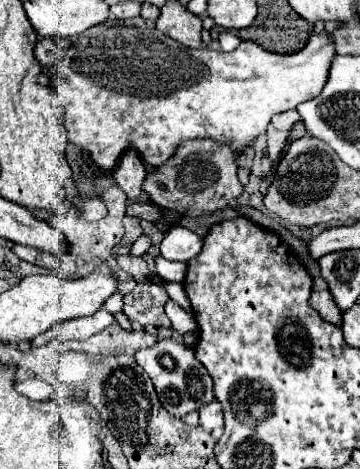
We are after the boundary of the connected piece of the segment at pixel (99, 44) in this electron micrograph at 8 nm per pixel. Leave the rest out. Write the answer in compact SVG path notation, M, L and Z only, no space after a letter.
M137 16L137 18L129 18L129 20L105 20L105 22L101 22L101 24L97 24L97 26L93 26L93 28L89 28L89 30L85 30L85 40L83 40L83 36L79 36L79 40L77 40L77 44L71 44L71 46L69 46L69 48L61 48L61 60L59 60L59 62L57 62L57 64L55 64L55 66L53 66L53 70L55 70L55 76L57 76L57 78L61 78L61 82L51 82L51 88L53 88L53 90L55 90L55 92L57 92L57 96L59 96L59 98L61 98L61 100L63 100L63 126L65 126L65 130L67 130L67 134L65 134L65 136L67 136L67 146L65 146L65 158L66 158L66 157L67 157L67 156L66 156L66 155L67 155L67 147L68 147L68 145L69 145L69 144L70 144L70 143L69 143L69 142L71 142L71 144L73 144L73 146L77 146L77 148L81 148L81 150L85 150L85 152L89 152L89 156L91 156L91 160L93 160L93 162L95 162L95 166L97 166L97 168L101 168L101 170L103 170L103 172L113 172L113 170L115 170L115 168L117 168L117 164L119 164L119 160L121 160L121 156L123 156L123 154L125 154L125 152L129 152L129 150L135 150L135 152L137 152L137 154L139 154L139 156L141 156L141 160L143 160L143 162L147 162L147 164L151 164L151 166L153 166L153 168L159 168L159 166L161 166L161 164L165 164L165 162L167 162L167 160L169 160L169 158L171 158L171 156L173 156L173 154L175 154L175 150L177 150L177 146L179 146L179 144L181 144L181 142L185 142L185 140L195 140L195 138L213 138L213 140L215 140L215 142L219 142L219 144L227 144L227 146L229 146L229 148L231 148L231 150L233 150L233 152L235 152L235 154L237 154L237 156L239 156L239 154L243 154L243 152L245 152L245 148L247 148L247 146L249 146L249 144L251 144L251 142L253 142L253 140L255 140L255 138L257 138L257 136L259 136L259 134L263 134L263 132L265 132L265 128L267 128L267 124L269 124L269 122L271 122L271 118L273 118L273 116L275 116L275 114L281 114L281 112L287 112L287 110L291 110L291 108L297 108L297 104L301 104L301 102L305 102L305 100L311 100L311 98L315 98L315 96L317 96L317 94L319 94L319 92L321 92L321 90L323 90L323 86L325 86L325 82L327 82L327 76L329 76L329 66L331 66L331 62L333 62L333 56L335 56L335 48L333 48L333 40L331 40L331 36L329 36L329 34L325 34L325 32L321 32L321 34L315 34L315 32L311 32L311 36L309 36L309 42L307 42L307 46L305 46L305 48L303 48L303 50L299 50L299 52L295 52L295 54L285 54L285 56L279 56L279 54L273 54L273 52L267 52L267 50L263 50L263 48L259 48L259 46L257 46L257 44L255 44L255 42L241 42L241 46L239 46L239 48L237 48L237 50L233 50L233 52L215 52L215 50L209 50L209 48L197 48L197 50L191 50L191 48L187 48L187 46L183 46L183 44L179 44L179 42L175 42L175 40L173 40L173 38L169 38L169 36L165 36L165 34L163 34L163 32L159 32L159 30L157 30L157 28L155 28L155 26L153 26L153 24L149 24L149 22L147 22L147 20L143 20L143 18L141 18L141 16Z

